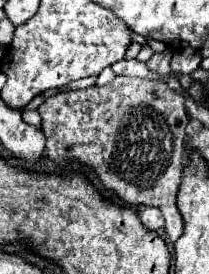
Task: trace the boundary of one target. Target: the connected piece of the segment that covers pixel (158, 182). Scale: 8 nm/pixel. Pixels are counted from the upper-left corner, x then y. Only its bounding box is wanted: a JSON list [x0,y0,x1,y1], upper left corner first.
[39,76,189,241]

